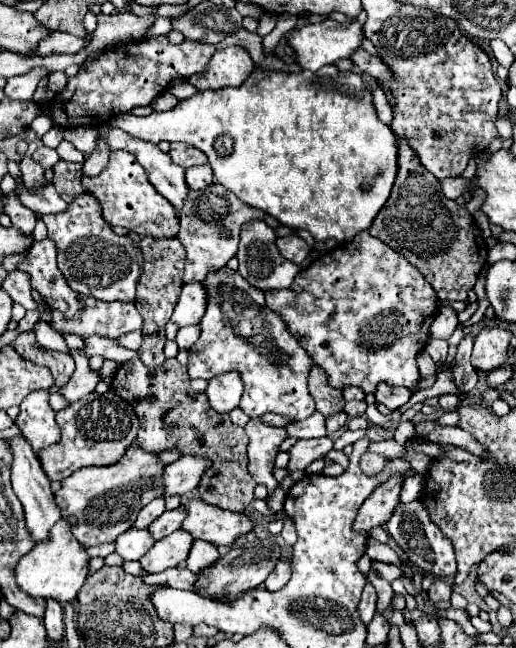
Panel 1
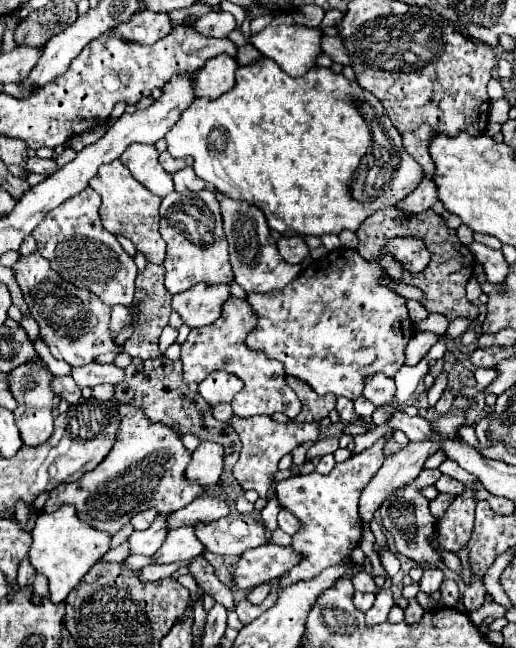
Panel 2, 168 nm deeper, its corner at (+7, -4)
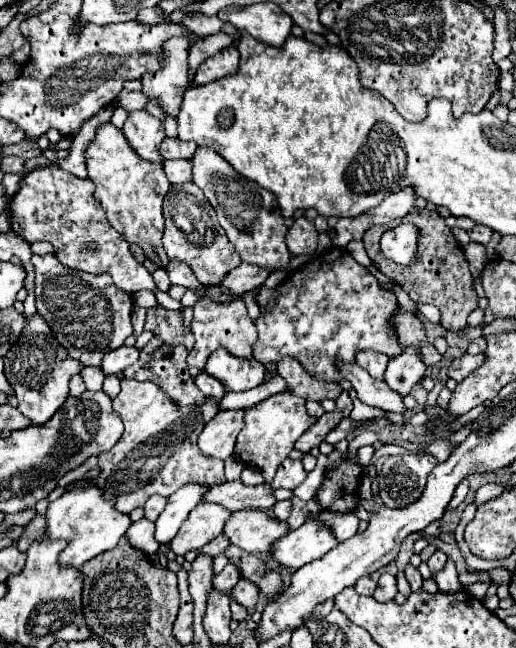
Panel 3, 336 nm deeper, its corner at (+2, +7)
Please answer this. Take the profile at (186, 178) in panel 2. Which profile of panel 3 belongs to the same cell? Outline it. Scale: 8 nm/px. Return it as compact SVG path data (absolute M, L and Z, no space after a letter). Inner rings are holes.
M167 160L163 162L163 170L171 184L183 184L191 180L191 162L189 160Z

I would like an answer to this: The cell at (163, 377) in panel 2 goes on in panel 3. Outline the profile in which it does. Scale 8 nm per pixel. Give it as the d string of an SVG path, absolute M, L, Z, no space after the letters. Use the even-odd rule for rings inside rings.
M157 336L153 340L149 340L149 344L141 350L141 356L137 360L137 364L131 364L129 368L123 370L125 378L133 378L133 380L151 380L157 386L161 386L175 404L181 406L199 406L205 402L205 394L199 392L199 388L195 386L191 374L187 372L187 348L183 344L177 346L169 346L161 340L157 340Z

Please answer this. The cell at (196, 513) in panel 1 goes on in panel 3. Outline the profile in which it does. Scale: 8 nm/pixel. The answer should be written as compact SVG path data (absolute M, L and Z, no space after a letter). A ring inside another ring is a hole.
M261 510L233 512L225 524L225 536L245 552L271 552L271 544L287 532L291 532L289 524L269 518Z

